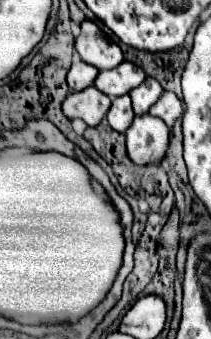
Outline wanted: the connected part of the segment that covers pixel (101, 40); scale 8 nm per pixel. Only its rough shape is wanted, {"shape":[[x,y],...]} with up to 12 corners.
{"shape":[[92,20],[82,22],[76,52],[98,70],[112,70],[124,60]]}

